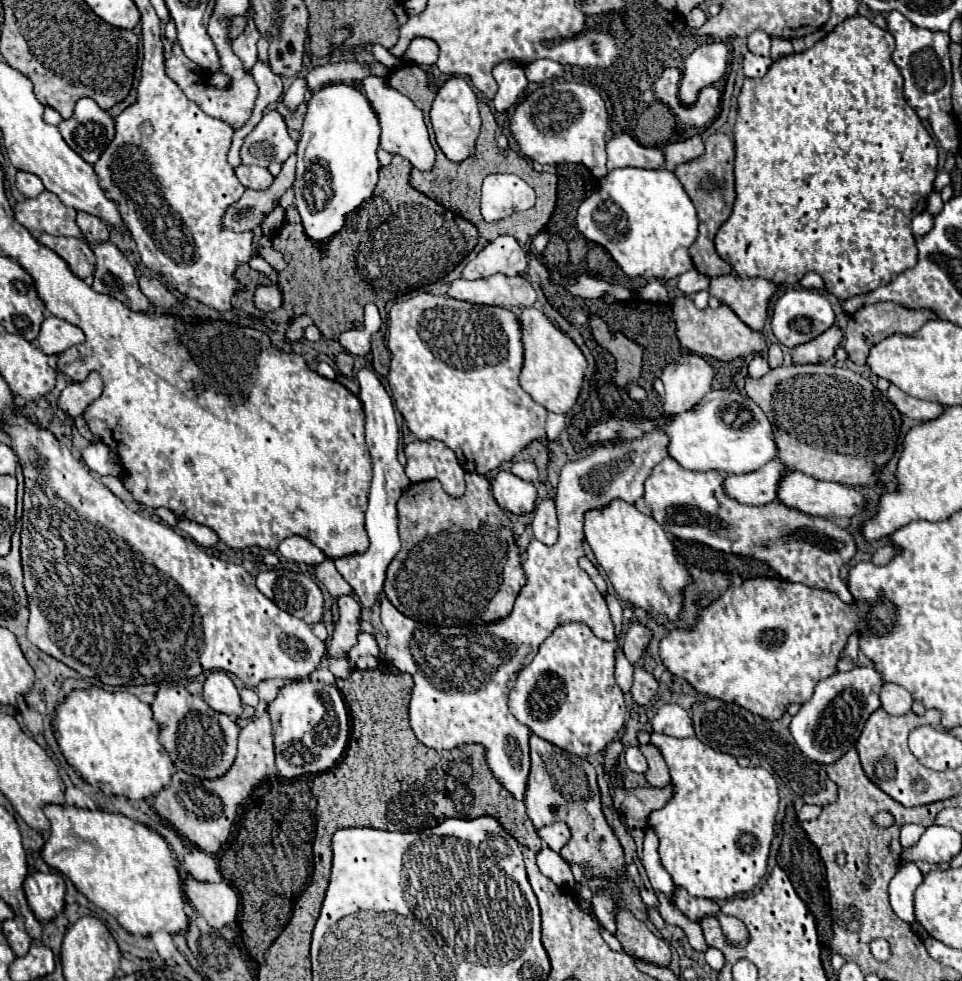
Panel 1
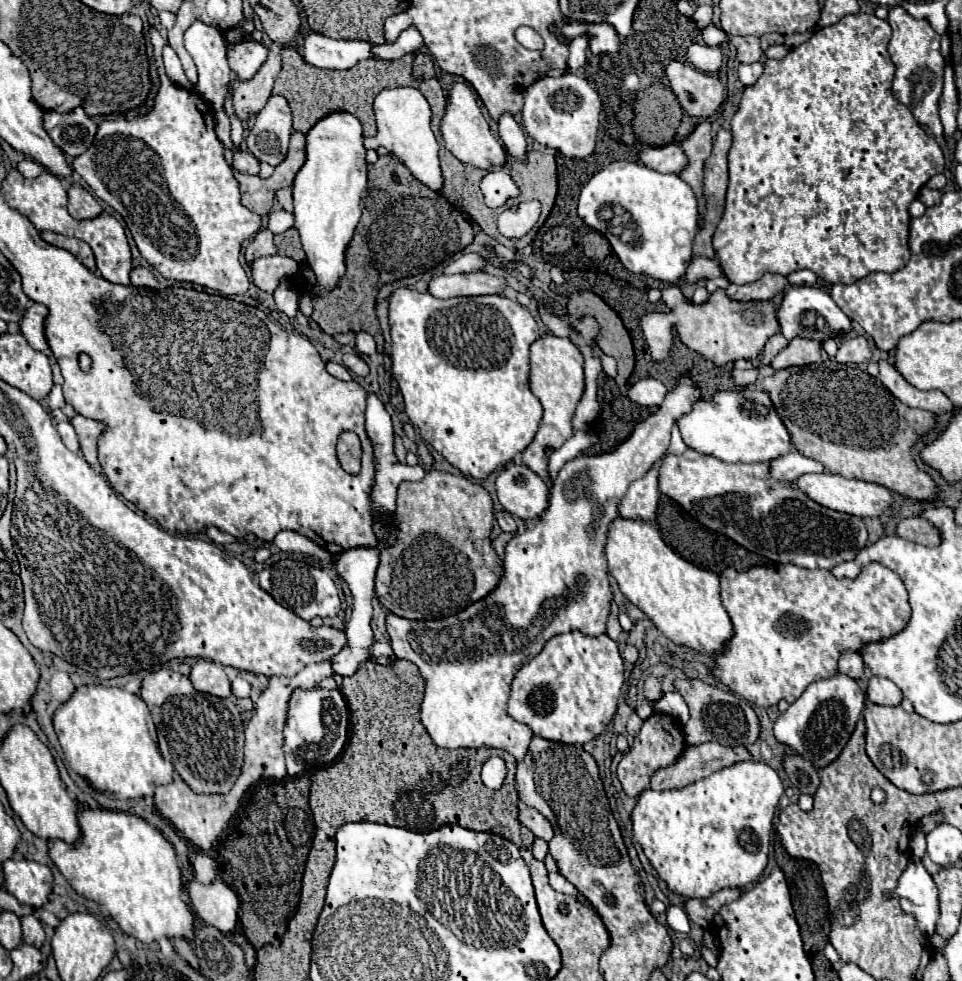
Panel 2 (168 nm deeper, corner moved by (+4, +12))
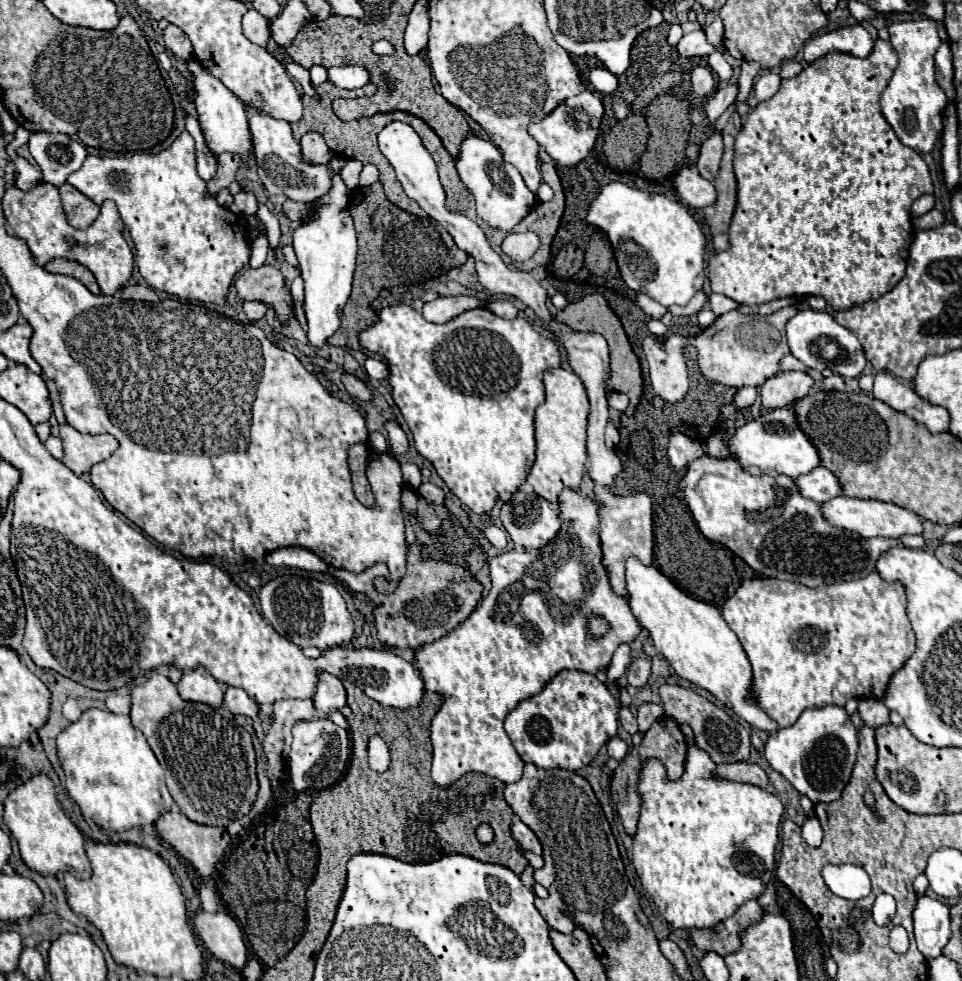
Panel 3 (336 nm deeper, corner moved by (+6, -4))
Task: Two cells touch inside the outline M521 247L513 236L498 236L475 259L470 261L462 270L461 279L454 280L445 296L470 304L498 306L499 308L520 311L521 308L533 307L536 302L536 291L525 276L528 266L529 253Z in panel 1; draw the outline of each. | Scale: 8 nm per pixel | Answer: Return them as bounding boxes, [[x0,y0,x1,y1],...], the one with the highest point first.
[[461,236,529,281],[445,275,536,311]]

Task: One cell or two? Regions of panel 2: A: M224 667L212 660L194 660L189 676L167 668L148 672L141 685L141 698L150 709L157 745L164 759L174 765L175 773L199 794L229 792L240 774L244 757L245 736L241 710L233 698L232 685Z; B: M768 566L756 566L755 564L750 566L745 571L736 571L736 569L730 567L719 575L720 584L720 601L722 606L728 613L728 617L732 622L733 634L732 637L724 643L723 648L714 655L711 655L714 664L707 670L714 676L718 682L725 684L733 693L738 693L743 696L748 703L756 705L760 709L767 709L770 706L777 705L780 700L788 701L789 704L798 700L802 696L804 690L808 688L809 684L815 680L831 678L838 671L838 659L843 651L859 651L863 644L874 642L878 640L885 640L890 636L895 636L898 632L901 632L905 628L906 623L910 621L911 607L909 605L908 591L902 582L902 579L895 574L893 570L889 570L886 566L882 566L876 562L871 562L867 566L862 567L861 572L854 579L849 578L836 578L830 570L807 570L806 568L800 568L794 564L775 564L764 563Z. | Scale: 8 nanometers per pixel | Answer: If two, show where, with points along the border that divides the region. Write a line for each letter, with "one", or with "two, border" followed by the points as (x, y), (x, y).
A: two, border (189, 676), (189, 680), (199, 691), (211, 693), (217, 697), (232, 698)
B: one

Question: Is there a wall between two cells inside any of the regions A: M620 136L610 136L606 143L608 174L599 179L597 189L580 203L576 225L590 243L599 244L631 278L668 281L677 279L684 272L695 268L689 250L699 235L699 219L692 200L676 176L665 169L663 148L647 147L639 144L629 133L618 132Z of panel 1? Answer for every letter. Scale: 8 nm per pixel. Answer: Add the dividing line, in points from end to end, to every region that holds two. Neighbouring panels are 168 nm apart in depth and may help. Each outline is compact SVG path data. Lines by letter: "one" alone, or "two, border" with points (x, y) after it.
A: two, border (664, 168), (653, 169), (626, 166), (616, 167), (608, 171)

